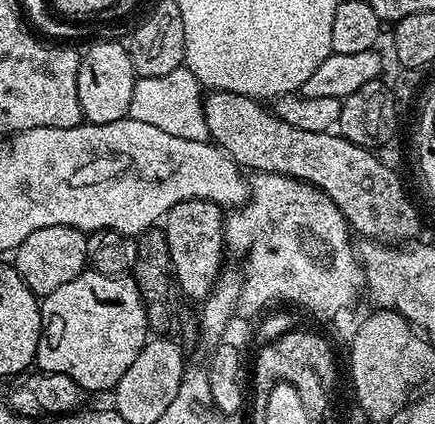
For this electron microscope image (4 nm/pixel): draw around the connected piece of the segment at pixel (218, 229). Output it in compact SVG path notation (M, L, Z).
M183 199L164 215L162 226L170 245L170 261L175 286L188 299L203 301L208 298L222 269L226 248L224 221L226 215L217 203L208 199Z

